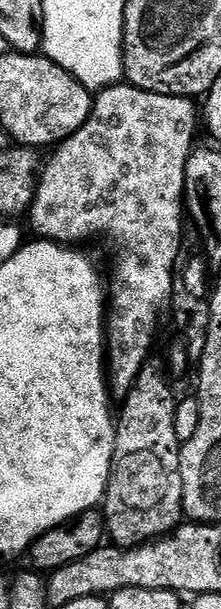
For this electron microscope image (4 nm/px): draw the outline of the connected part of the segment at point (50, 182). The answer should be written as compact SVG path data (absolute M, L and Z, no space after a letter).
M121 81L114 87L105 87L93 98L92 112L90 117L84 122L82 127L74 132L70 138L64 140L51 152L52 156L47 156L42 170L38 175L36 184L36 196L30 208L32 215L32 227L37 231L39 238L53 243L65 245L84 245L87 239L92 239L95 235L109 235L120 248L116 251L116 268L112 275L116 280L110 283L110 310L106 315L106 378L108 390L116 401L122 401L130 393L138 373L142 371L145 364L150 361L148 350L152 347L152 342L156 339L156 330L160 327L160 314L169 310L174 294L174 276L178 271L178 260L180 255L180 215L182 219L182 208L184 205L184 178L186 177L186 161L190 157L194 146L192 138L196 135L196 123L198 127L198 107L187 95L163 95L162 93L150 93L137 87L133 87L127 81Z

